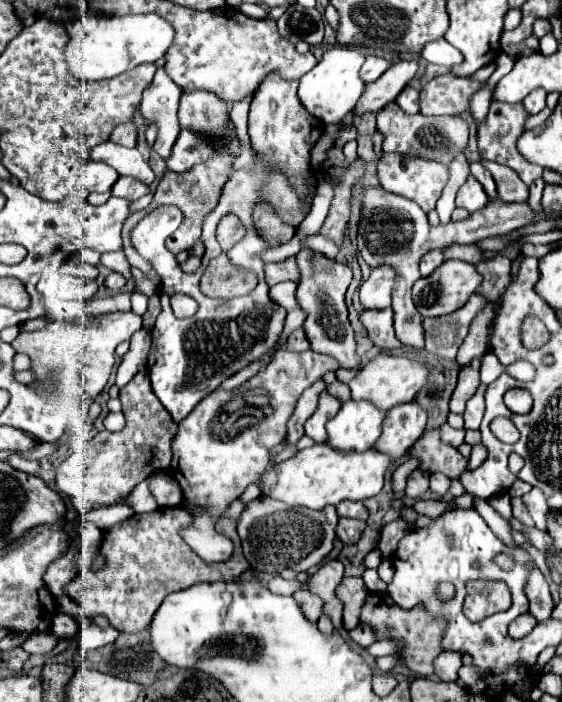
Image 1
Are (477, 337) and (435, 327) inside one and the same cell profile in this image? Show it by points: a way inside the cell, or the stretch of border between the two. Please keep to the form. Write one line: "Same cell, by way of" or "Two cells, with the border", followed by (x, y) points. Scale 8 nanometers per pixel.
Two cells, with the border (459, 348), (462, 341), (467, 337), (473, 320), (488, 306), (488, 303)

